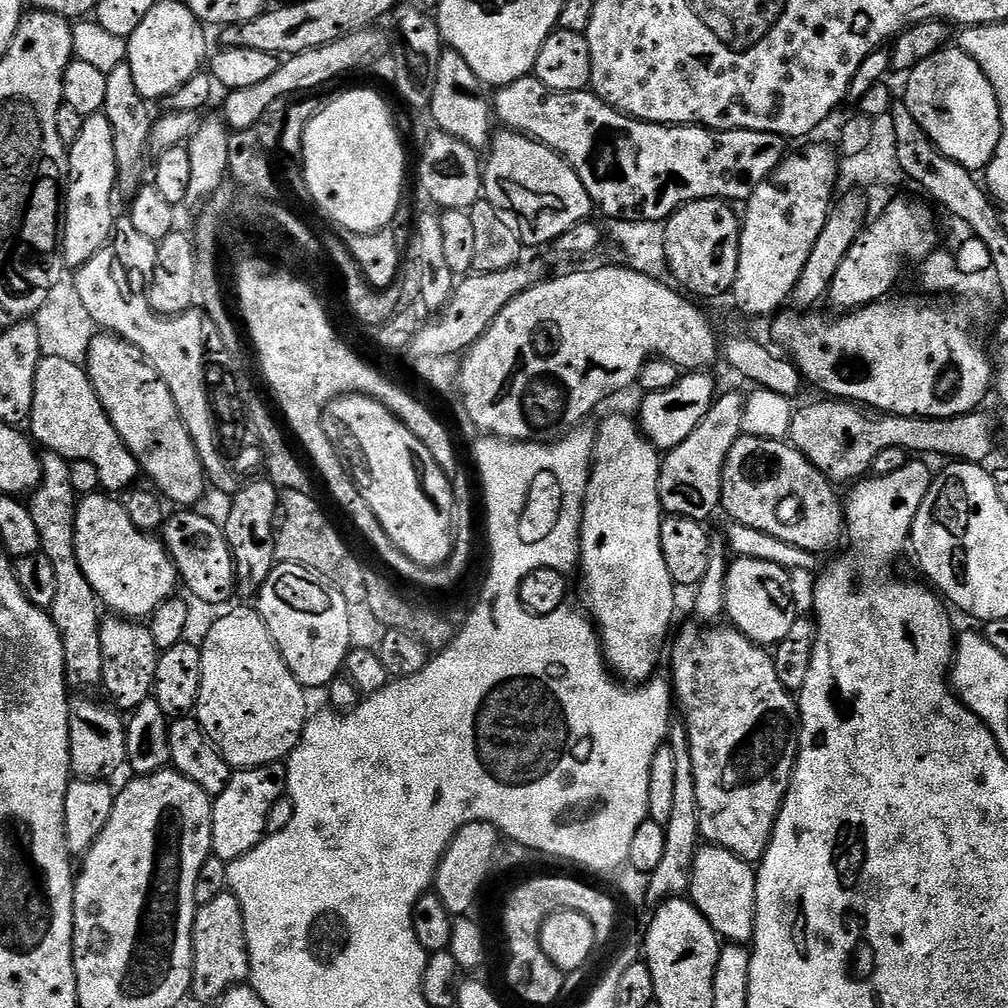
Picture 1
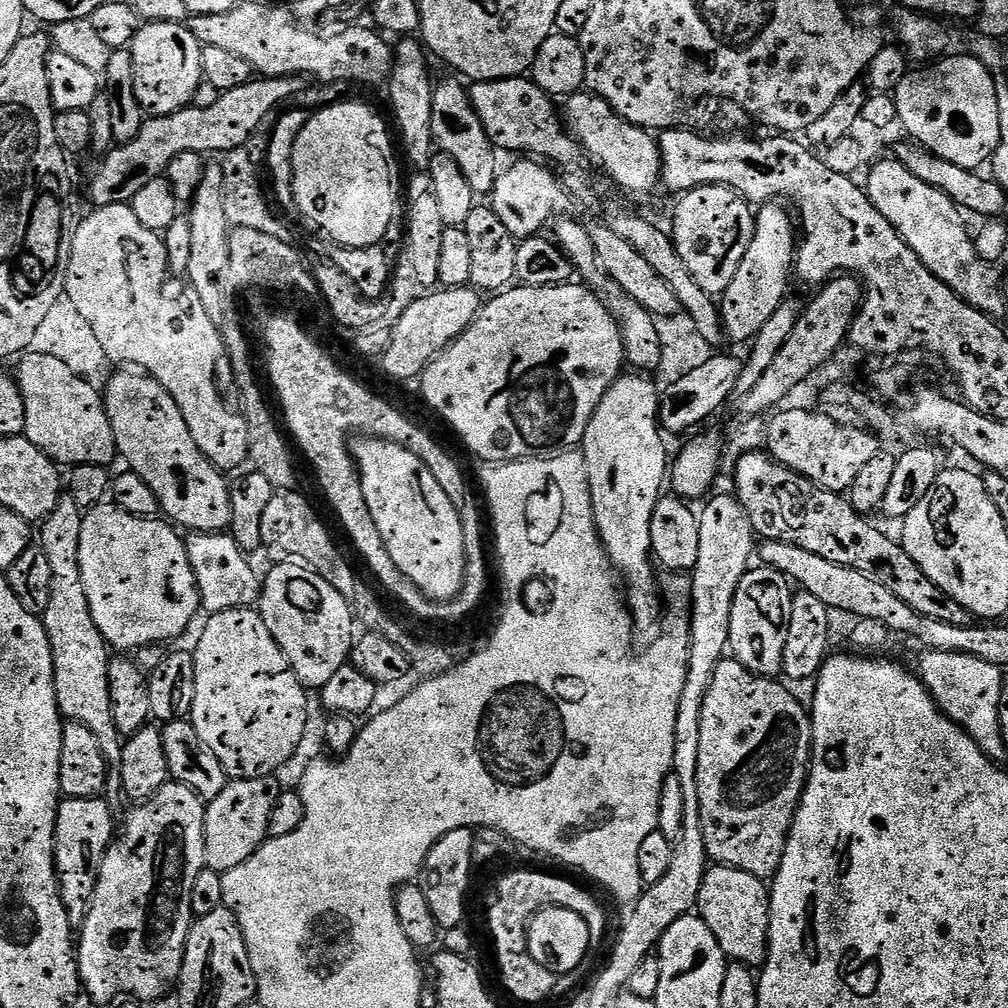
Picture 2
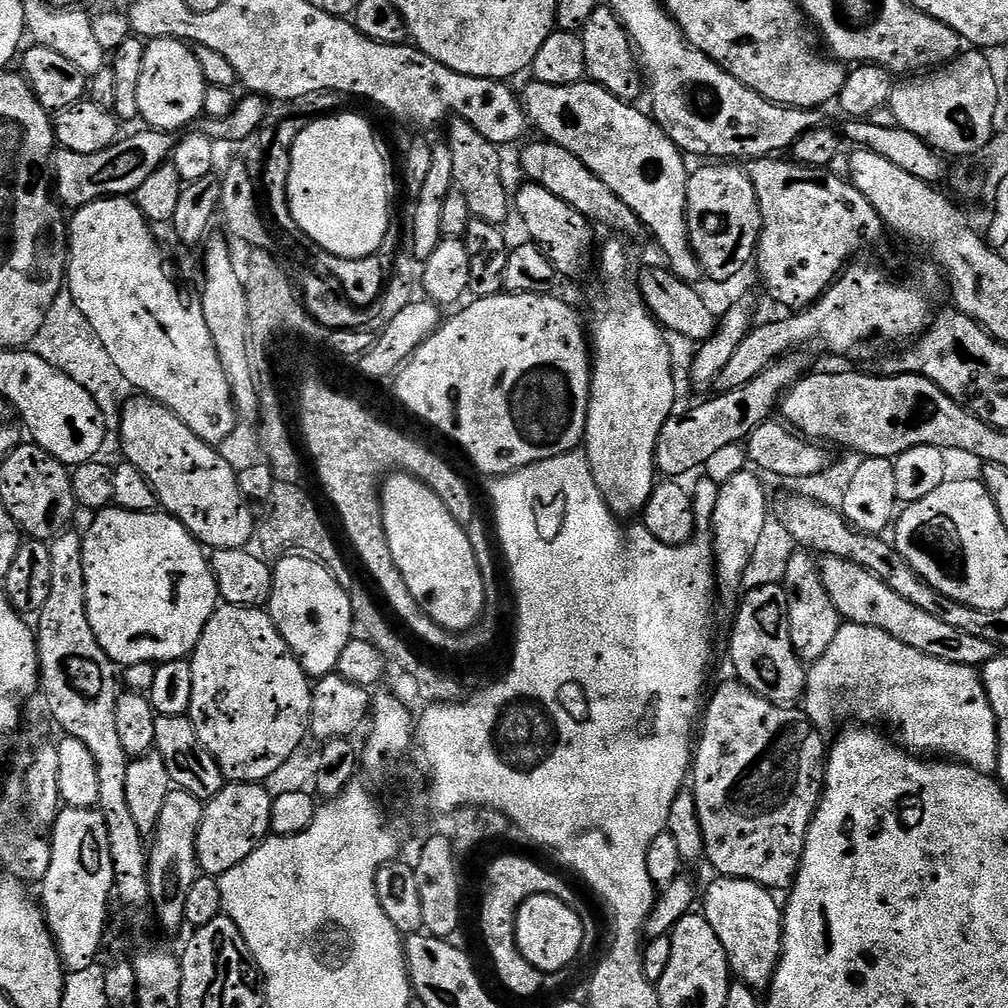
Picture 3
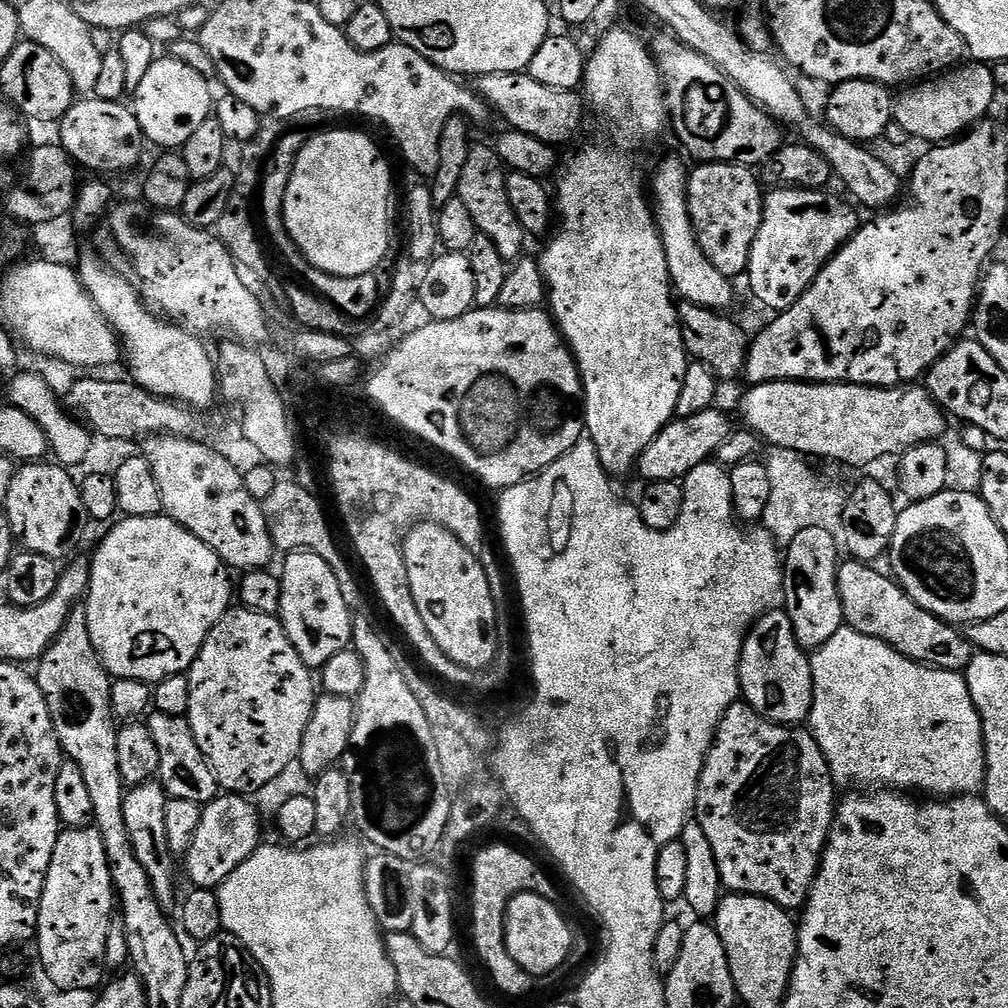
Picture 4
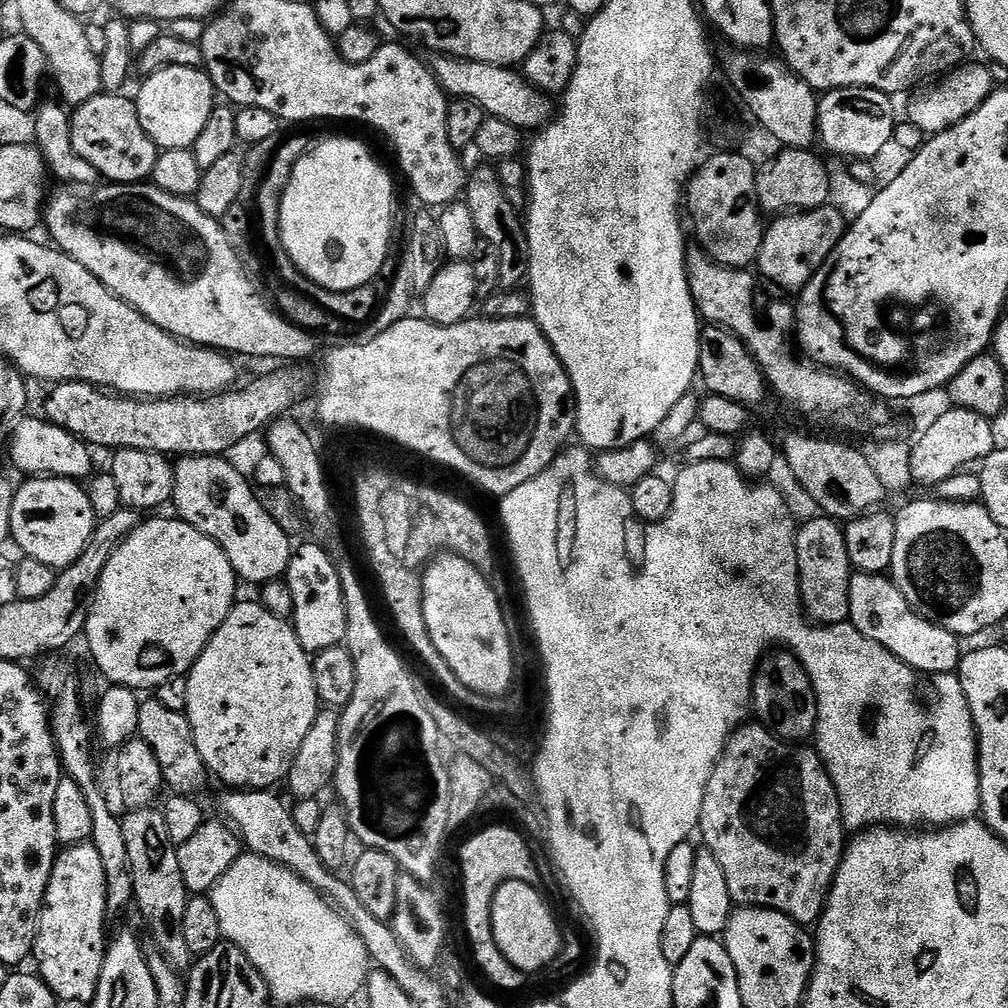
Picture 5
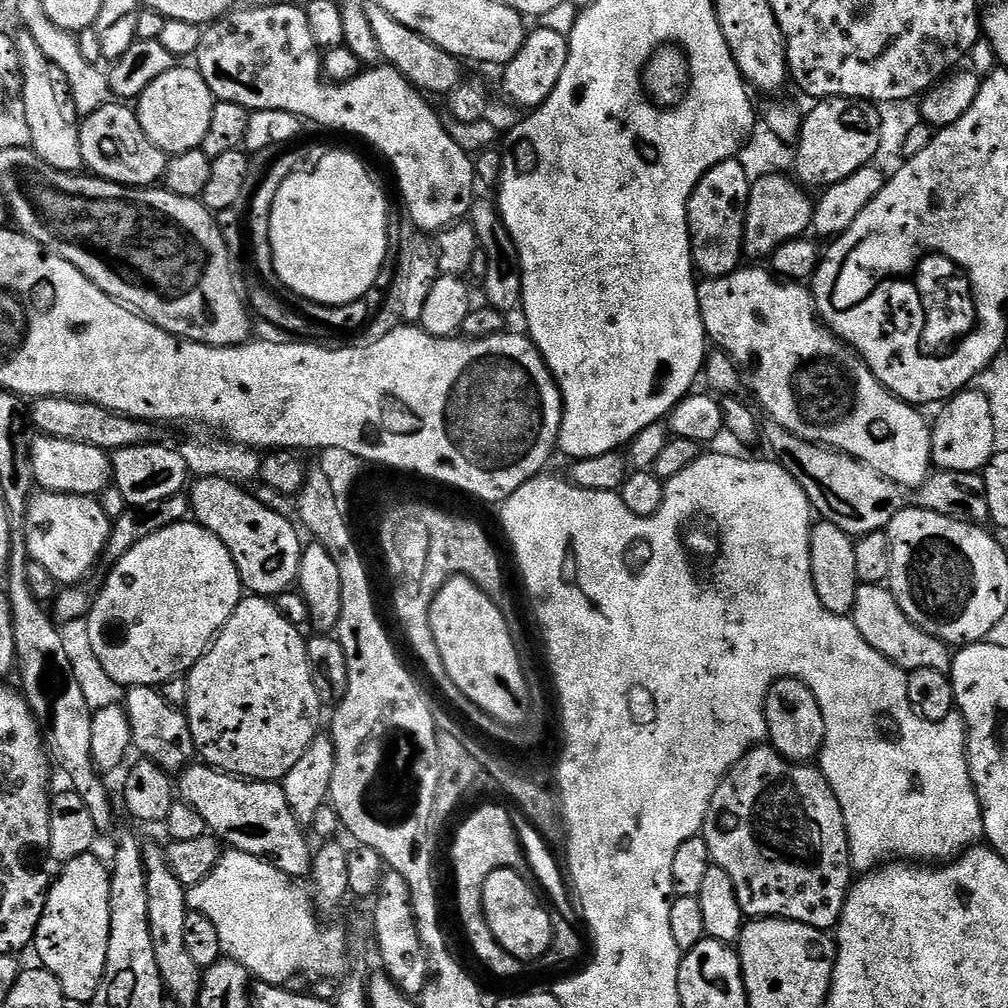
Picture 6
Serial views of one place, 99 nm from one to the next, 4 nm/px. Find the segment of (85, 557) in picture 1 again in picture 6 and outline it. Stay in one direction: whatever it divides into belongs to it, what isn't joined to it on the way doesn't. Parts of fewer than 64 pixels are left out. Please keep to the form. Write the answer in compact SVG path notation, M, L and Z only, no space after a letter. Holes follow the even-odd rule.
M185 522L166 526L166 530L158 530L158 534L150 534L150 538L142 538L132 547L129 552L122 554L122 558L111 565L108 577L104 580L104 585L100 588L100 593L95 593L92 608L88 611L86 625L88 624L88 644L92 647L92 652L96 655L96 660L100 663L100 668L116 684L124 684L128 688L150 688L153 686L163 686L166 681L172 680L175 676L184 676L192 671L192 668L204 653L216 635L226 626L230 614L239 606L242 599L242 585L238 566L234 566L234 558L230 558L230 550L222 546L222 542L210 530L206 530L202 525L195 522Z

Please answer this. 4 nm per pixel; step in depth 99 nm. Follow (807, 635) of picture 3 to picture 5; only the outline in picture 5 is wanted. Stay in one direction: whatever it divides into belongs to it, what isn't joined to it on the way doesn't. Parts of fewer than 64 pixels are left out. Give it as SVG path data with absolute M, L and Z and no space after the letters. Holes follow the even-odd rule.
M816 514L813 520L797 527L796 553L800 575L800 602L804 605L805 616L816 626L845 623L850 614L850 582L854 569L850 554L846 554L843 527L823 514Z

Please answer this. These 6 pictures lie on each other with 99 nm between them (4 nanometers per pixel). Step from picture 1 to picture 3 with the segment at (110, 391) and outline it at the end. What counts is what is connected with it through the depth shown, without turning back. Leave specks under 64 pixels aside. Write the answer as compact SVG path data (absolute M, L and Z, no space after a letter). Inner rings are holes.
M133 398L129 400L127 404L123 405L120 413L118 435L120 435L120 448L124 451L123 459L127 461L127 463L133 464L133 466L146 478L146 482L150 482L150 486L154 490L159 507L178 522L182 522L182 526L186 526L188 533L196 540L199 540L205 549L215 550L221 548L222 550L234 550L235 548L248 548L249 545L251 545L251 540L253 543L254 528L252 532L252 512L250 509L244 508L248 506L246 506L246 501L238 490L238 482L236 481L237 473L227 464L226 459L223 458L220 451L213 447L213 445L202 442L202 438L198 438L198 434L194 434L194 430L190 430L190 426L186 426L182 422L182 418L178 418L171 410L166 406L159 404L156 400Z

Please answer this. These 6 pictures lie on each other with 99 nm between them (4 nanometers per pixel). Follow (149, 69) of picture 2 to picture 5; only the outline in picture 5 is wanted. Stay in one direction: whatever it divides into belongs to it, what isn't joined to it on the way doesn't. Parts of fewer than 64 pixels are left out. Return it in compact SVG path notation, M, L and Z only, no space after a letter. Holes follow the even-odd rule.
M170 66L166 70L158 70L153 76L143 77L142 83L144 85L141 86L140 93L134 96L136 112L142 122L142 130L146 130L146 134L154 141L157 149L191 148L198 134L202 134L203 128L206 127L206 118L210 118L214 107L214 101L212 101L214 89L208 73L190 66Z

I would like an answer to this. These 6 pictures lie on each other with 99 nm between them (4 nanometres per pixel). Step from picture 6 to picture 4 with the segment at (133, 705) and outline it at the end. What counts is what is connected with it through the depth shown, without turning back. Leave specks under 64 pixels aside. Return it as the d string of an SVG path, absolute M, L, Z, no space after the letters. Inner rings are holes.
M153 711L146 720L154 746L158 746L158 783L173 800L185 800L201 806L209 804L218 795L216 775L208 759L202 754L187 719L174 714L162 714Z

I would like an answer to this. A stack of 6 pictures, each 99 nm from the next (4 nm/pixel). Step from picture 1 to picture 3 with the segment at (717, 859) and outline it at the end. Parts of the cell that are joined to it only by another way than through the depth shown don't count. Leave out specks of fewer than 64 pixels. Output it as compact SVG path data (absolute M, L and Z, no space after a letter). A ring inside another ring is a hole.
M733 876L716 878L716 881L702 892L702 904L704 900L702 915L706 922L710 922L710 930L718 934L718 942L722 942L726 950L731 975L739 983L749 984L753 990L767 989L771 985L776 967L780 965L780 951L784 941L784 917L781 905L779 903L776 905L776 900L772 896L775 895L760 884L749 880L736 880Z

